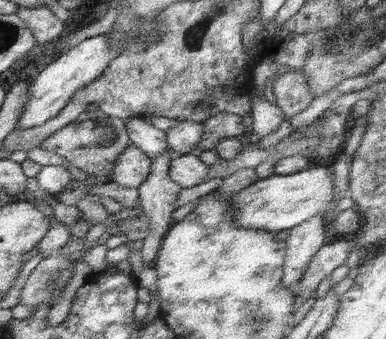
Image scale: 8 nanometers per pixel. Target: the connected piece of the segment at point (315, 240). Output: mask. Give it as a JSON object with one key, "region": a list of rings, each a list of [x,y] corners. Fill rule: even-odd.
{"region":[[[323,214],[311,217],[311,220],[291,229],[284,242],[286,246],[283,283],[293,286],[301,280],[315,254],[327,244]]]}

